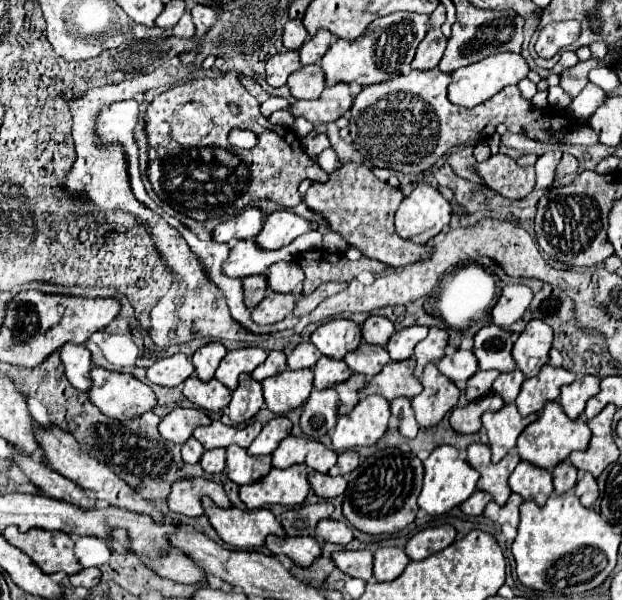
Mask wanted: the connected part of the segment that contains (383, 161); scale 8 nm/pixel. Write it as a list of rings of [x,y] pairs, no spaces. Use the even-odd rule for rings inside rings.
[[[435,67],[429,71],[413,69],[407,75],[363,87],[353,101],[349,125],[357,151],[373,167],[385,167],[399,173],[423,173],[431,169],[455,145],[477,143],[493,135],[499,123],[503,123],[513,133],[523,133],[543,143],[553,143],[551,135],[573,123],[567,109],[537,109],[531,101],[521,97],[517,85],[501,89],[489,101],[473,109],[465,109],[453,105],[447,99],[449,83],[451,75]]]

